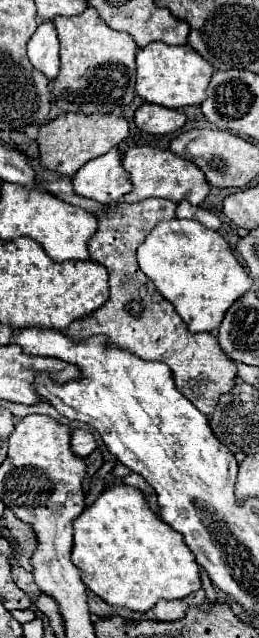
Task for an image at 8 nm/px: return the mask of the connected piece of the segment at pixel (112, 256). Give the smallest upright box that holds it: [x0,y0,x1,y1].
[31,159,237,415]

